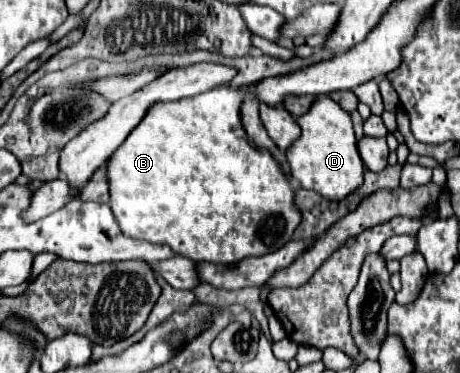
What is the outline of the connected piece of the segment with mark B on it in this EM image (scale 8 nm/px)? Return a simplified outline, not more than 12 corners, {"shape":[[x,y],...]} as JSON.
{"shape":[[238,89],[156,103],[108,159],[124,235],[194,263],[302,221]]}

